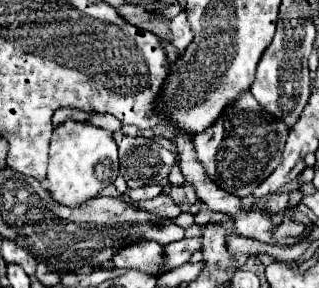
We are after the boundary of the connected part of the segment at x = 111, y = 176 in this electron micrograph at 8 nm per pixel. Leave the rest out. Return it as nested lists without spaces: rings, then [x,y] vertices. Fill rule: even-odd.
[[[65,120],[53,130],[47,182],[57,202],[65,206],[81,206],[85,200],[95,198],[103,188],[112,184],[119,174],[117,144],[109,130],[97,128],[87,122]]]

